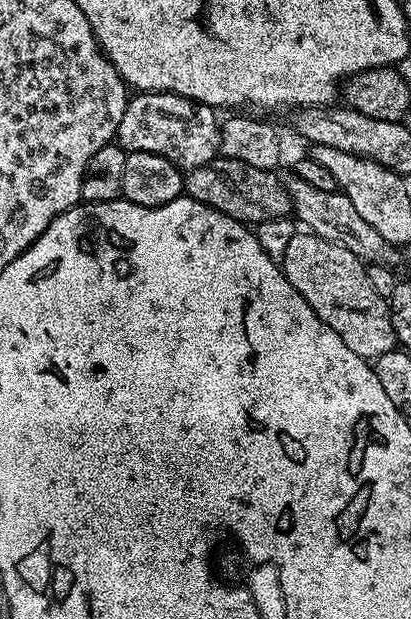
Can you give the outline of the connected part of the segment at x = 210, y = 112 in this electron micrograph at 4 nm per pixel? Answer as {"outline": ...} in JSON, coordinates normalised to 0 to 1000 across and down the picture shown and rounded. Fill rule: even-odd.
{"outline":[[[355,147],[321,155],[304,168],[299,195],[290,195],[282,229],[307,247],[387,247],[443,278],[516,263],[538,241],[538,199],[521,174],[418,153],[404,147]]]}

